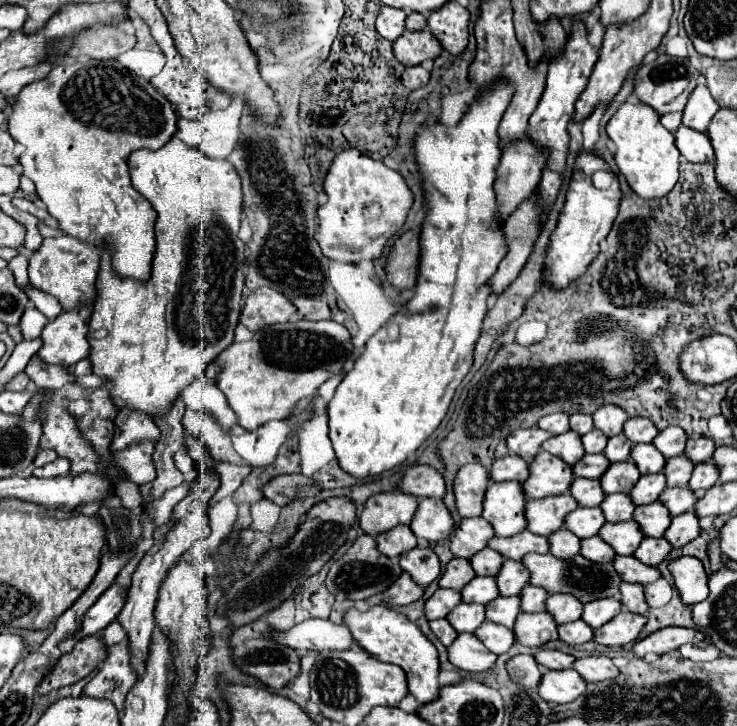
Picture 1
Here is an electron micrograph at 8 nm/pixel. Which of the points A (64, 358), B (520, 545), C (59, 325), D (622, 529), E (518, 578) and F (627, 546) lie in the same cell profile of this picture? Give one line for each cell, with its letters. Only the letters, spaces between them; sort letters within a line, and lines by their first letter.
A C
B
D F
E

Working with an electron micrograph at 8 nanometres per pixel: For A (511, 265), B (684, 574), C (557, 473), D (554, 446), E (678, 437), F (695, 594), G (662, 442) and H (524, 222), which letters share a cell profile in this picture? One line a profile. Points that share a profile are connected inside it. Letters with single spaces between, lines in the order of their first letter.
A H
B F
C
D
E G

